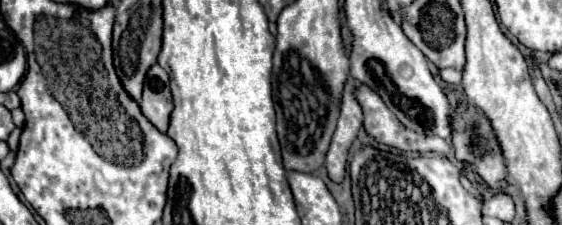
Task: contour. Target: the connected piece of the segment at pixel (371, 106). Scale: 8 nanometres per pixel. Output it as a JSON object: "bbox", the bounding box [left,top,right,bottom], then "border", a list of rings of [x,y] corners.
{"bbox":[356,85,452,155],"border":[[[366,85],[356,89],[356,99],[364,111],[366,131],[372,137],[376,137],[380,143],[390,145],[390,147],[398,147],[402,151],[418,151],[418,153],[434,151],[434,153],[442,153],[442,155],[450,153],[452,147],[448,141],[444,141],[440,137],[418,135],[418,133],[406,129],[394,117],[394,113],[390,113],[390,109],[380,99],[380,95],[370,91]]]}

